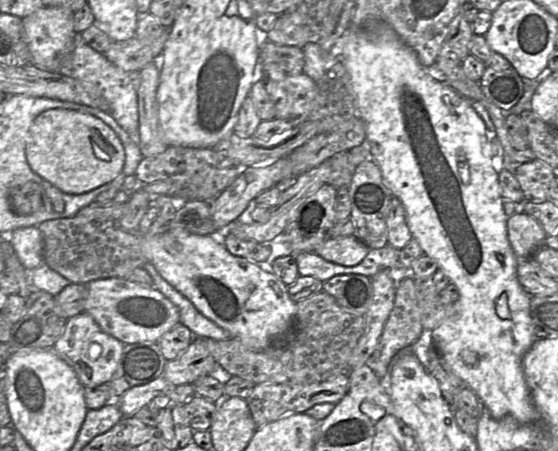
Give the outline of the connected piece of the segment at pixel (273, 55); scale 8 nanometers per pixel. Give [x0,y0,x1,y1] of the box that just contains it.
[259,41,304,76]

